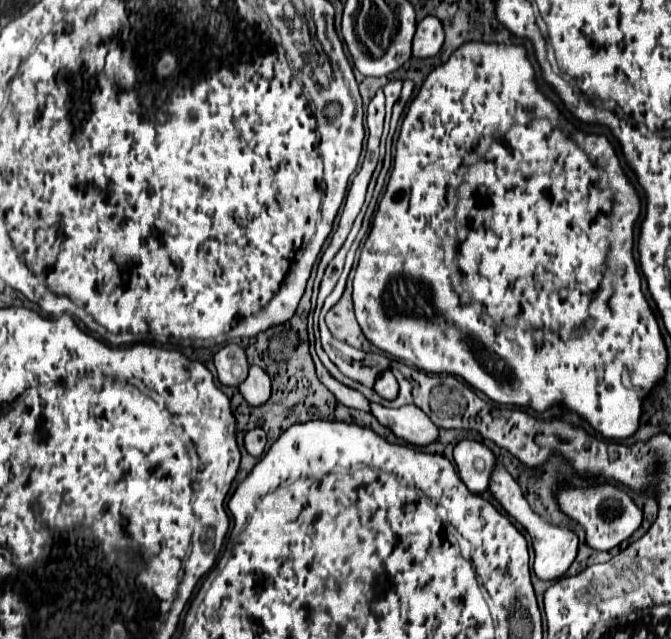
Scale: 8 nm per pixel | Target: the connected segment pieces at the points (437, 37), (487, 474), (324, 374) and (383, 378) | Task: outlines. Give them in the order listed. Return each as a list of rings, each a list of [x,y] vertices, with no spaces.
[[[428,15],[418,23],[414,41],[412,41],[412,55],[414,57],[434,57],[444,43],[444,25],[438,17]]]
[[[460,441],[454,447],[454,461],[460,479],[472,493],[484,493],[496,467],[496,455],[478,441]]]
[[[312,349],[312,357],[314,357],[314,363],[316,363],[316,375],[318,375],[318,379],[332,391],[332,395],[334,395],[342,405],[352,407],[352,409],[370,407],[370,401],[368,401],[362,393],[358,393],[358,391],[354,391],[354,389],[348,389],[346,385],[342,385],[340,381],[336,381],[336,379],[326,371],[326,367],[320,363],[320,359],[318,359],[318,355],[314,353],[314,349]]]
[[[384,371],[384,373],[376,379],[374,391],[376,391],[380,397],[388,399],[388,401],[392,401],[392,399],[398,397],[398,381],[394,379],[392,371]]]

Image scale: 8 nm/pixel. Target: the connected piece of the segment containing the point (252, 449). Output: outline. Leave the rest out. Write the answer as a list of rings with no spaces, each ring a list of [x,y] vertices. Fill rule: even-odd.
[[[252,429],[244,437],[244,447],[252,457],[262,457],[266,447],[266,433],[262,429]]]

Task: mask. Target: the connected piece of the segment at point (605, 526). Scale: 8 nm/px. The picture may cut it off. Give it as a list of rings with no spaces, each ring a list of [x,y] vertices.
[[[598,485],[588,489],[570,489],[562,487],[558,491],[558,503],[562,511],[576,519],[586,529],[586,543],[598,551],[608,551],[622,541],[626,541],[642,523],[642,509],[620,489],[612,485]]]

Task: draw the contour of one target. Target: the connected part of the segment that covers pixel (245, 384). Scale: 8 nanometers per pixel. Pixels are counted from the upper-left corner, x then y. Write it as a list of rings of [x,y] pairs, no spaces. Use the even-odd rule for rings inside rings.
[[[254,365],[250,367],[246,381],[242,381],[238,389],[252,407],[260,407],[262,403],[266,403],[266,399],[270,399],[270,377],[266,375],[266,371]]]

